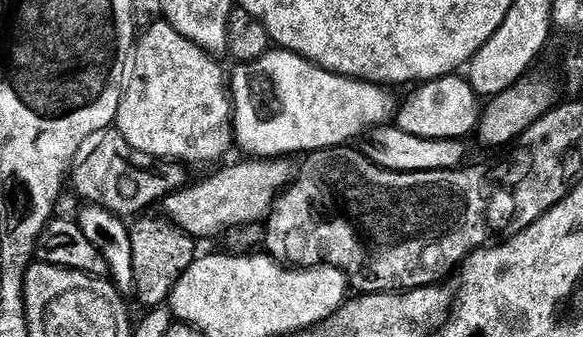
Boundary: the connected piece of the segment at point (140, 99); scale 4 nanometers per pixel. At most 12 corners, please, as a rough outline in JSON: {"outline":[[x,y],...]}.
{"outline":[[164,19],[137,38],[116,128],[210,165],[236,136],[228,73]]}

